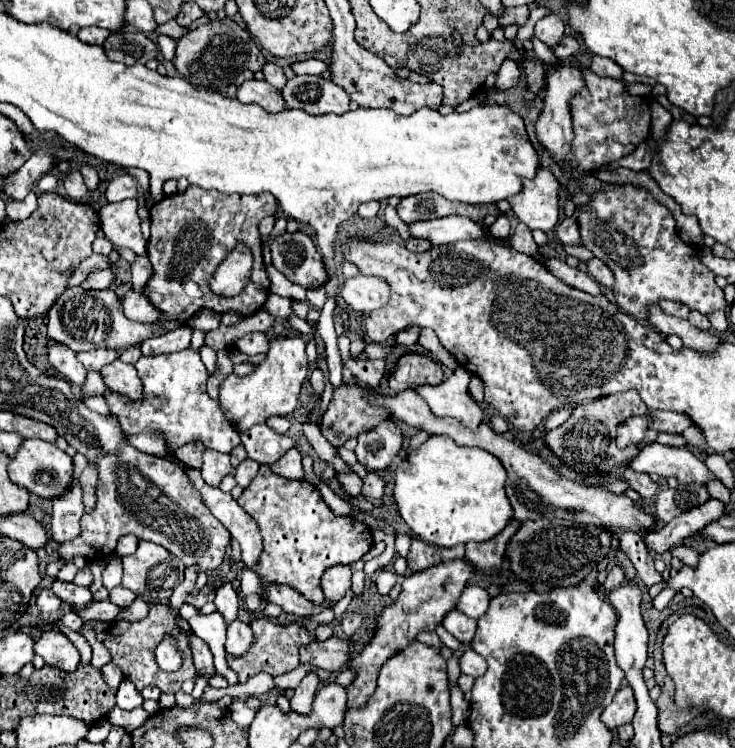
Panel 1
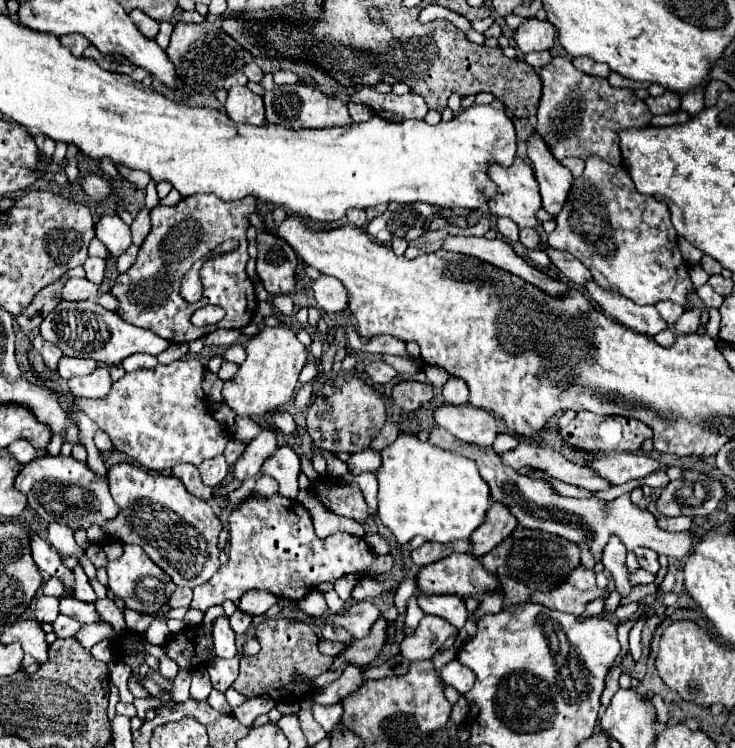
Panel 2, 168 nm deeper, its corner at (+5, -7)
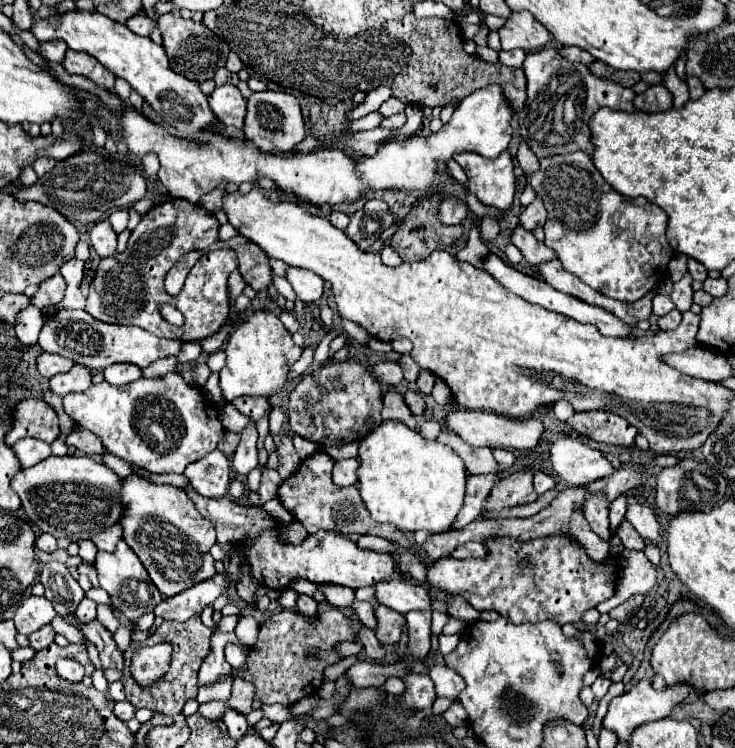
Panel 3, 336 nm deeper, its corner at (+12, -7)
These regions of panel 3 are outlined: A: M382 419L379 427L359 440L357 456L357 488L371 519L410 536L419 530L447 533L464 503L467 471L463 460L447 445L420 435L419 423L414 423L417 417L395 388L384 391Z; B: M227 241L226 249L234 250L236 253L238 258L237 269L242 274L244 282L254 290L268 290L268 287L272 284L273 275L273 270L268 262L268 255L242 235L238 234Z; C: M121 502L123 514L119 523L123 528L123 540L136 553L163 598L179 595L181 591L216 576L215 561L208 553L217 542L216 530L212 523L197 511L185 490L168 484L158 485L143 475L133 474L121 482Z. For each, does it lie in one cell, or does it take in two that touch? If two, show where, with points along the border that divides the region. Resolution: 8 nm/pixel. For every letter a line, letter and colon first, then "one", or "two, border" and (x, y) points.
A: two, border (383, 420), (397, 419), (408, 427), (417, 429)
B: one
C: one

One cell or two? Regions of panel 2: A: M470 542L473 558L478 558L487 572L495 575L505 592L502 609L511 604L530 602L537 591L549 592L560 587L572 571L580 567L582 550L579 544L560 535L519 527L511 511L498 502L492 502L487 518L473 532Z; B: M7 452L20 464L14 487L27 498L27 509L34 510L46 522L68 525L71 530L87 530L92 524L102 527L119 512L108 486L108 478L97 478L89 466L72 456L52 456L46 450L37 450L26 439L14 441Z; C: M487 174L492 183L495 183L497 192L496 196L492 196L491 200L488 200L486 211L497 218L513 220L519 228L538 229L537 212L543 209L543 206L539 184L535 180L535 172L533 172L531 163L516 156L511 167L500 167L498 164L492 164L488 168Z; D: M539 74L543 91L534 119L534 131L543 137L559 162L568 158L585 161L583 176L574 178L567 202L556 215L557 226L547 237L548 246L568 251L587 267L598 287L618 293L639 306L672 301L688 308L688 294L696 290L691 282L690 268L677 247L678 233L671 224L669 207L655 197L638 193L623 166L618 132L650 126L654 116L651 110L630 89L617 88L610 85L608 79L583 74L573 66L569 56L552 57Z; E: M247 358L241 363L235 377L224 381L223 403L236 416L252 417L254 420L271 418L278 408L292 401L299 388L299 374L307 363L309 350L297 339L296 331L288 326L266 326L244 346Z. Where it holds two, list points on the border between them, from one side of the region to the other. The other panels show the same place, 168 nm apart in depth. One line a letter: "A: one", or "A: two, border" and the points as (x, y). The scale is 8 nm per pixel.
A: two, border (518, 527), (492, 550), (478, 558)
B: two, border (48, 454), (33, 458), (20, 466)
C: one
D: two, border (584, 160), (595, 155), (610, 164), (622, 165)
E: one

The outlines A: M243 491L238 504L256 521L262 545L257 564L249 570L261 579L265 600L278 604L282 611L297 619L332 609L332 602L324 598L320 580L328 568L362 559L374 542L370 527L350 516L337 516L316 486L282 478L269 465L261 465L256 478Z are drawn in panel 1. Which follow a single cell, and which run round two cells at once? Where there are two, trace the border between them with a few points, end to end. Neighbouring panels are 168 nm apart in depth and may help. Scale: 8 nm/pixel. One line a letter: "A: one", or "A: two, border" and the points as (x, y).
A: two, border (261, 581), (287, 584), (314, 603), (319, 603), (324, 599)

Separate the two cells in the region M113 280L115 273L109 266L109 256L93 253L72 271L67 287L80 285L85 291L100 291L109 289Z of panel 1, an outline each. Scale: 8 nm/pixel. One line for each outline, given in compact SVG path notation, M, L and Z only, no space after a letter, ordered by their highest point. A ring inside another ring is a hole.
M93 253L91 256L84 258L82 263L72 271L67 287L78 286L90 273L109 268L109 256Z
M109 268L90 273L79 285L85 291L100 291L109 289L113 280L115 280L115 273Z

